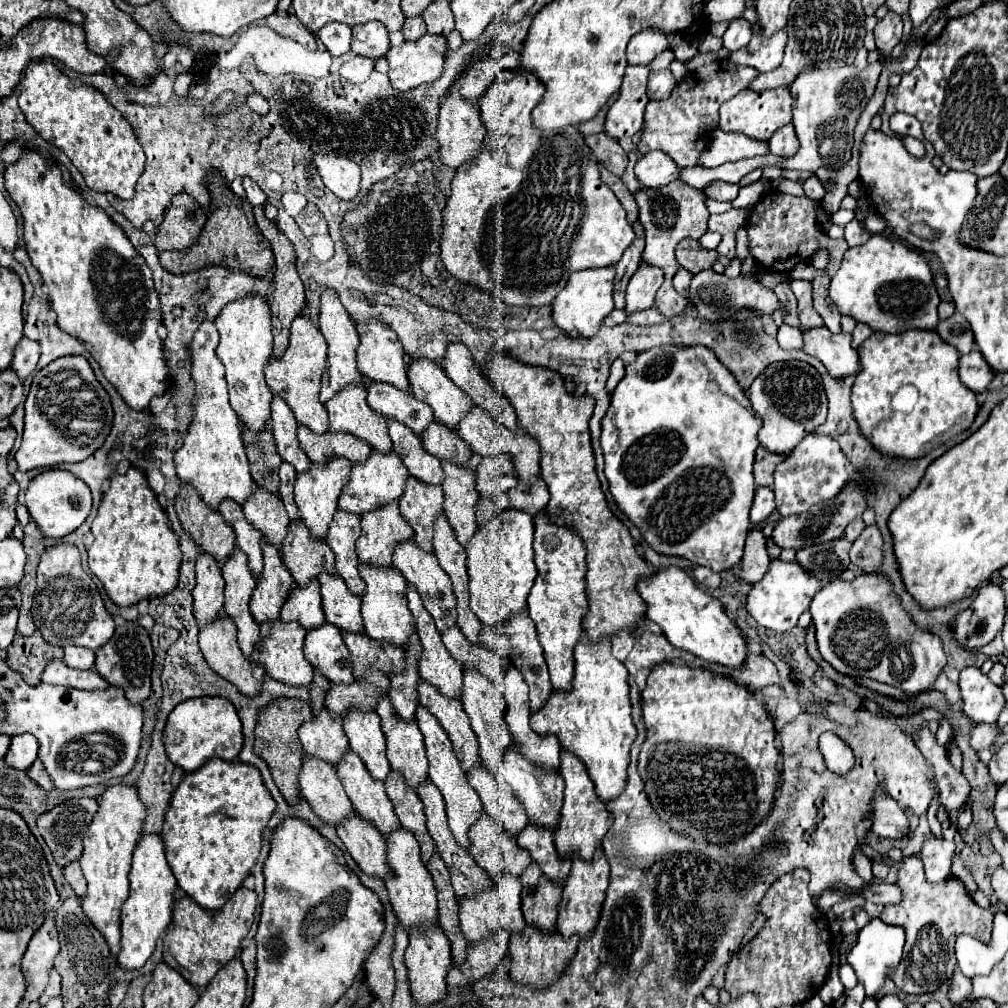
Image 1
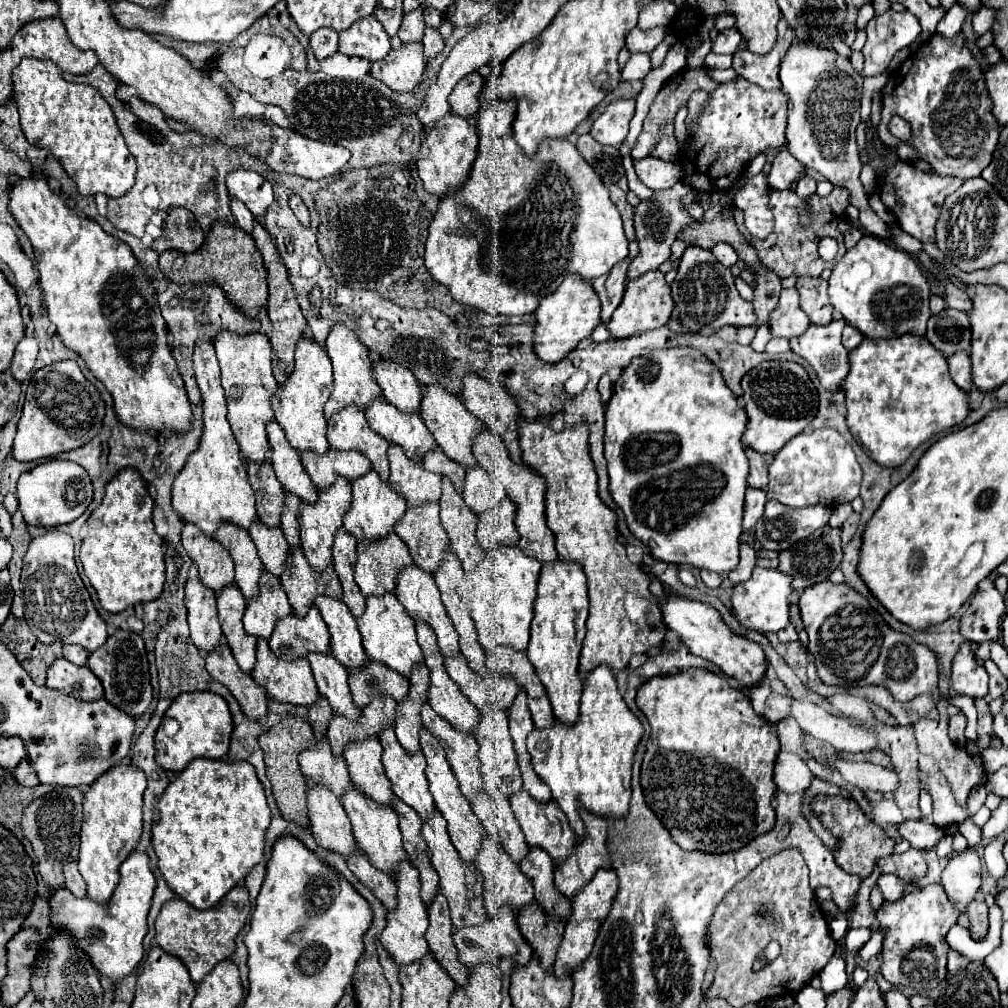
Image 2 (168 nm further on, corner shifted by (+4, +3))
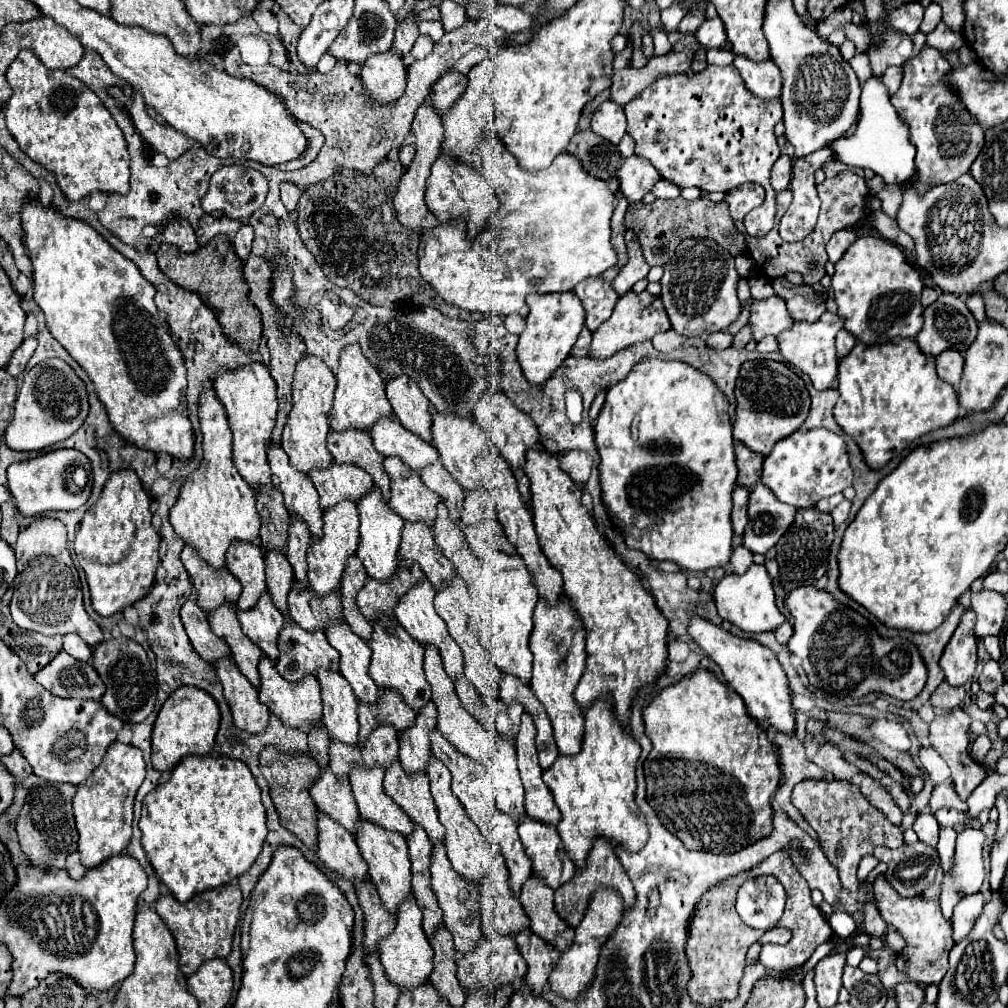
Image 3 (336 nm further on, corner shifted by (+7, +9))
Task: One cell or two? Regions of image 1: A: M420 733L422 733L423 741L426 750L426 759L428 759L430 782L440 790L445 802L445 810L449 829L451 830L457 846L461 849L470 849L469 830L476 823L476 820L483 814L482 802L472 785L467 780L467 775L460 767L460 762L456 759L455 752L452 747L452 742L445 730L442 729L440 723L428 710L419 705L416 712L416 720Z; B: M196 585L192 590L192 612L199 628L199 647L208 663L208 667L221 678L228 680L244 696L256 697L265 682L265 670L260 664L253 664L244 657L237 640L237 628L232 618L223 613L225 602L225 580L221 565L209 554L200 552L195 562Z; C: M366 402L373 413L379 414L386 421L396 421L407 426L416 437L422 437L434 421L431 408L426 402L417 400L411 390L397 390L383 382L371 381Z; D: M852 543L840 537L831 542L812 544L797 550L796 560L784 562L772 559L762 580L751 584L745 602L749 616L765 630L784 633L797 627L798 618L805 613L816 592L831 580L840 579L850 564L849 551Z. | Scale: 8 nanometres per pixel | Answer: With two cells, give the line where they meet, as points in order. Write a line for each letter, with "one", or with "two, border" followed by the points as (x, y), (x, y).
A: one
B: two, border (223, 613), (211, 623), (199, 631)
C: one
D: two, border (794, 561), (809, 573), (823, 584)

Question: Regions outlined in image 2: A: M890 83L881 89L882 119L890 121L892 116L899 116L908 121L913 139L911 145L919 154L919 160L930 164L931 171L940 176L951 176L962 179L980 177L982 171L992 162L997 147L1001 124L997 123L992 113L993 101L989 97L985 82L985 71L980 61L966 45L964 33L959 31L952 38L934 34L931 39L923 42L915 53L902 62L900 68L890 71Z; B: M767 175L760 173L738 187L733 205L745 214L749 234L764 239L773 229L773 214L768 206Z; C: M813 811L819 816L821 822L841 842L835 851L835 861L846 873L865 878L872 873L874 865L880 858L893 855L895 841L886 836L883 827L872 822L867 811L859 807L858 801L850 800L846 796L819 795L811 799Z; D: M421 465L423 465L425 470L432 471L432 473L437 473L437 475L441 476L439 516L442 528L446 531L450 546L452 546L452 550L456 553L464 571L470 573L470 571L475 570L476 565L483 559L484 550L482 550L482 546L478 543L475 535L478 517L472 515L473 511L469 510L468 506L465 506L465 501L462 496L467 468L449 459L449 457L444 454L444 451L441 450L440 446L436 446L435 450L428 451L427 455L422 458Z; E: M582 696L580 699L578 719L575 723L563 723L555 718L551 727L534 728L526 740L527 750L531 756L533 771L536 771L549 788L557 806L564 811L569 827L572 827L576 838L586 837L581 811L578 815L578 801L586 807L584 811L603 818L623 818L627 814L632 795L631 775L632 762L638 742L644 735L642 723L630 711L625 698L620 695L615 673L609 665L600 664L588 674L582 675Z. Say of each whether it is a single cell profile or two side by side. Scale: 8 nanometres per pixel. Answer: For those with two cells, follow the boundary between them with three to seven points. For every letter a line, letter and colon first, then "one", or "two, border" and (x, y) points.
A: one
B: one
C: one
D: two, border (441, 476), (443, 475), (461, 492)
E: one

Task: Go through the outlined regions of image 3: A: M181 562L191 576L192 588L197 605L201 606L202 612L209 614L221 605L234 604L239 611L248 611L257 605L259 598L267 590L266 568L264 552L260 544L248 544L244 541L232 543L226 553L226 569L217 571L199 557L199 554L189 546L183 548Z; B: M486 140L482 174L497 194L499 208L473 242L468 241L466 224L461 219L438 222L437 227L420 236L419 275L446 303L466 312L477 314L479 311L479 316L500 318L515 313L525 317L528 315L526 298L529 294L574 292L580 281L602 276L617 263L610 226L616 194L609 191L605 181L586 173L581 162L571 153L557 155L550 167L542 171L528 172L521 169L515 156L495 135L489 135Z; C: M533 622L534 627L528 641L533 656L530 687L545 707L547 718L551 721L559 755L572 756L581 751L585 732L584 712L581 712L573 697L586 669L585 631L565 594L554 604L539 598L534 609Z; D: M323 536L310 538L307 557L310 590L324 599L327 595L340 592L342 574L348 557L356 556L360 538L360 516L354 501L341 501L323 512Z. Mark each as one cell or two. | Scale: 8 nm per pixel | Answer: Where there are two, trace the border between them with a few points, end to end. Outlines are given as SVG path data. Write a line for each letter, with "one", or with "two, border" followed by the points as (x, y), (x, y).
A: two, border (225, 569), (241, 585), (240, 595), (236, 600), (236, 604)
B: one
C: one
D: one

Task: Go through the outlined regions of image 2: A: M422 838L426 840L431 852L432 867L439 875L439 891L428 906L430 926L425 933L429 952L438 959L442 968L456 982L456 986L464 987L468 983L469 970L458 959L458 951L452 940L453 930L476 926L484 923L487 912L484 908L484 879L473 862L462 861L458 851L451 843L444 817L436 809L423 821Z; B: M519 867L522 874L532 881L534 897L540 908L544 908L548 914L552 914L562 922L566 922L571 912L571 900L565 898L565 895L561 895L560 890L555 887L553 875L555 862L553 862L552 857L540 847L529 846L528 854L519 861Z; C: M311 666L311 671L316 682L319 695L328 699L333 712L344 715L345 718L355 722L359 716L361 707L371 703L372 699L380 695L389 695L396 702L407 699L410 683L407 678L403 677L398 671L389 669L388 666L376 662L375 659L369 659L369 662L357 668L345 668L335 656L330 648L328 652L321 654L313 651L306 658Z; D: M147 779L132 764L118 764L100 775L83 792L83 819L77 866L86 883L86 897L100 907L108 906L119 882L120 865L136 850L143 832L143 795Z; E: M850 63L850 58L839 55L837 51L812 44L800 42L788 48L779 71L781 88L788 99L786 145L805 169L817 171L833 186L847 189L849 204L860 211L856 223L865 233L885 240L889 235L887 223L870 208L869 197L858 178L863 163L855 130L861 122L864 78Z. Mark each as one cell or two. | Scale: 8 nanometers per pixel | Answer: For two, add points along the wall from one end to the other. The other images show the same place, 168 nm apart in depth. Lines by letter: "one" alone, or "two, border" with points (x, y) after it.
A: two, border (439, 890), (447, 901), (453, 929)
B: one
C: two, border (347, 668), (347, 681), (351, 699), (358, 710)
D: one
E: one

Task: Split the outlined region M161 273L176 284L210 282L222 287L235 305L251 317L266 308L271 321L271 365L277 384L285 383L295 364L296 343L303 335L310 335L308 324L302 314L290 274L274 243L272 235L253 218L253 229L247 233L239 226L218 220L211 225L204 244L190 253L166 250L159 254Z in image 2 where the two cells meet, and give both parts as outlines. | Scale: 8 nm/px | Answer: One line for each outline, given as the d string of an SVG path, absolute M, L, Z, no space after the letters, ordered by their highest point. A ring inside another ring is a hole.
M253 218L252 238L256 243L256 247L260 250L266 270L268 270L268 297L267 310L268 317L271 321L270 342L272 344L271 365L273 368L274 378L277 384L285 383L286 379L292 373L295 364L295 348L296 343L303 335L310 335L308 324L302 314L299 303L297 303L297 295L295 287L290 282L290 274L285 266L284 260L280 257L280 252L274 243L272 235L263 225Z
M218 220L211 225L204 244L201 244L201 247L199 247L197 251L186 253L175 250L166 250L159 254L159 267L161 273L164 274L164 277L167 277L168 280L176 284L190 282L215 283L215 285L224 289L235 305L242 308L242 310L251 317L259 316L259 314L262 313L261 309L267 306L268 270L266 270L264 265L262 254L260 253L260 250L258 250L258 247L256 247L256 243L254 242L251 233L247 233L237 225L228 225L226 221Z

